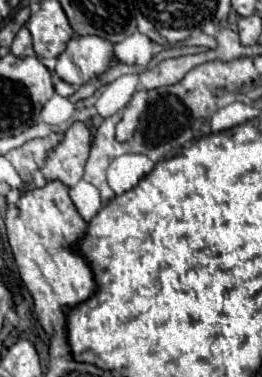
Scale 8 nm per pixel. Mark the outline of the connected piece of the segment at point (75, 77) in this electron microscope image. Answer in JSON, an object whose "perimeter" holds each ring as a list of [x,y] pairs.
{"perimeter":[[[72,36],[66,50],[58,56],[56,74],[72,84],[82,86],[100,76],[114,62],[114,44],[100,36]]]}

